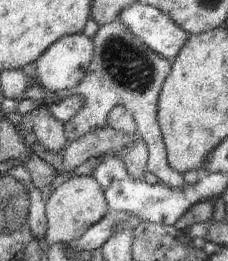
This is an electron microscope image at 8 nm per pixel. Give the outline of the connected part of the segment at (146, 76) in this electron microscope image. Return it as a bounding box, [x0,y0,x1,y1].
[63,20,185,188]

